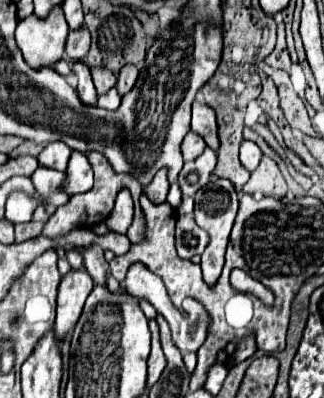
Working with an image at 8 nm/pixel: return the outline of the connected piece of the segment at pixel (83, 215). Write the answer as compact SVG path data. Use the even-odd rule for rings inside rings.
M87 152L87 160L89 160L89 164L91 164L91 168L93 168L93 172L95 172L95 186L93 186L89 192L73 194L67 204L59 206L59 208L49 216L49 220L45 222L41 234L47 236L47 238L61 238L61 236L67 236L67 234L69 234L73 228L77 228L77 226L95 226L95 224L103 222L103 220L109 216L109 212L113 210L113 202L115 202L117 192L119 192L121 188L129 188L134 200L134 219L126 235L132 244L143 242L143 240L145 240L145 214L143 214L143 210L141 210L141 204L139 204L139 196L141 196L141 192L143 192L143 186L141 186L133 176L129 176L129 174L117 174L101 152Z

